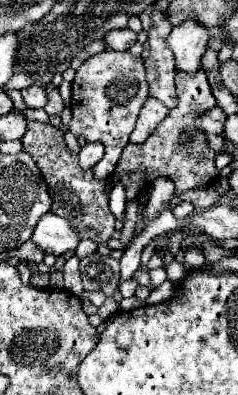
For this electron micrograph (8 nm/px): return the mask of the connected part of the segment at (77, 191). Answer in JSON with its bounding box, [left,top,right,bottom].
[22,122,116,244]

